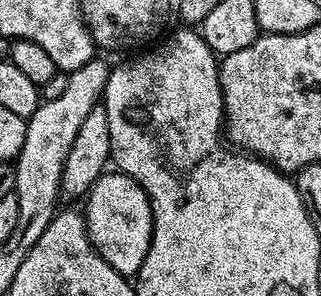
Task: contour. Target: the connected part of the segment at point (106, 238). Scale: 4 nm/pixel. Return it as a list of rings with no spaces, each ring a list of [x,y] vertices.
[[[105,172],[88,191],[84,204],[82,213],[88,223],[88,235],[102,260],[125,276],[139,274],[152,239],[152,209],[144,189],[130,176]]]

